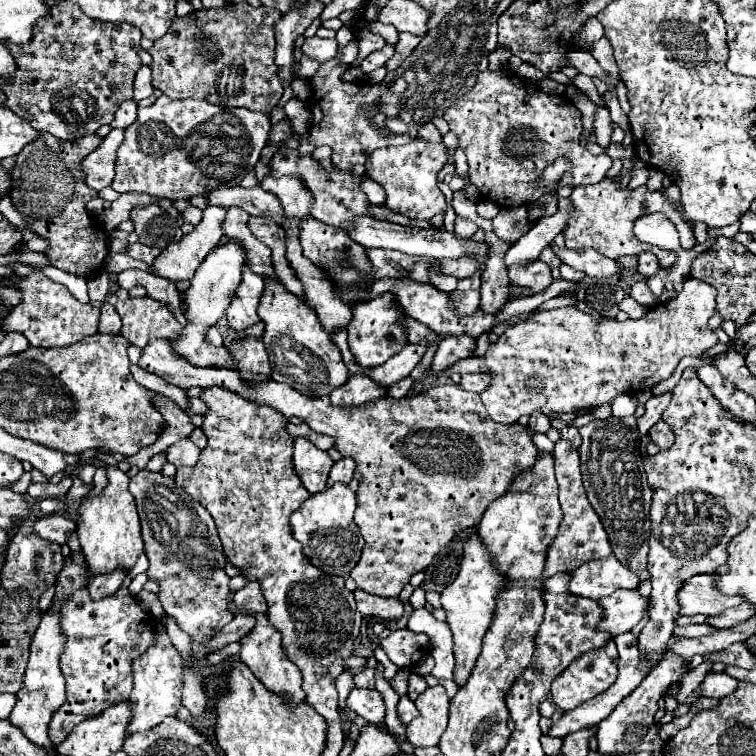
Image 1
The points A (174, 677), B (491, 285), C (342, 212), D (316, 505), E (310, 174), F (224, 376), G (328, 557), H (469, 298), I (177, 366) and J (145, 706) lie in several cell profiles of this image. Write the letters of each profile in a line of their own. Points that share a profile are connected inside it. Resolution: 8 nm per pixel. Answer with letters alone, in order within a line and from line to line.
A J
B
C E
D G
F I
H

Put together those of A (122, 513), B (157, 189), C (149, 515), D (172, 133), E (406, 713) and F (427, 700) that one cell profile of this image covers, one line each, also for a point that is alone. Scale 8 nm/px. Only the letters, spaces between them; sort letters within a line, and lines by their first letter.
A
B D
C
E
F

